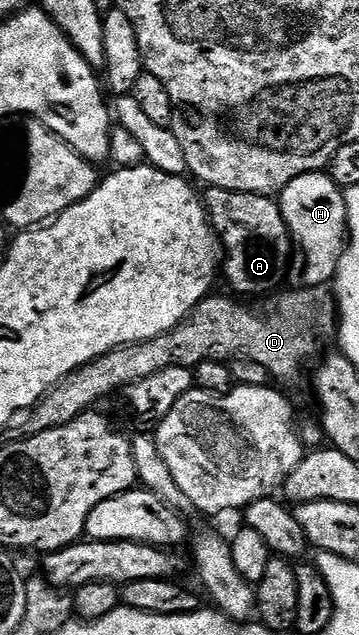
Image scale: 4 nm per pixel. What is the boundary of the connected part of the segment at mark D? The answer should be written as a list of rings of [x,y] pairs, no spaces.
[[[325,286],[298,288],[298,292],[289,292],[282,298],[281,308],[267,313],[266,316],[248,308],[245,305],[248,303],[232,295],[206,296],[199,302],[199,306],[195,306],[195,310],[191,310],[191,314],[187,314],[187,318],[183,318],[183,322],[179,322],[179,326],[175,326],[171,331],[138,344],[128,344],[111,350],[60,380],[56,387],[39,401],[36,408],[28,413],[28,431],[46,432],[59,426],[67,426],[67,422],[90,411],[104,396],[109,396],[120,388],[121,391],[128,389],[130,384],[151,378],[151,374],[159,374],[168,368],[192,370],[208,360],[232,362],[238,359],[259,362],[259,366],[264,366],[274,381],[295,383],[304,374],[309,359],[322,355],[321,343],[332,336],[334,339],[339,332],[339,305],[336,295]]]

